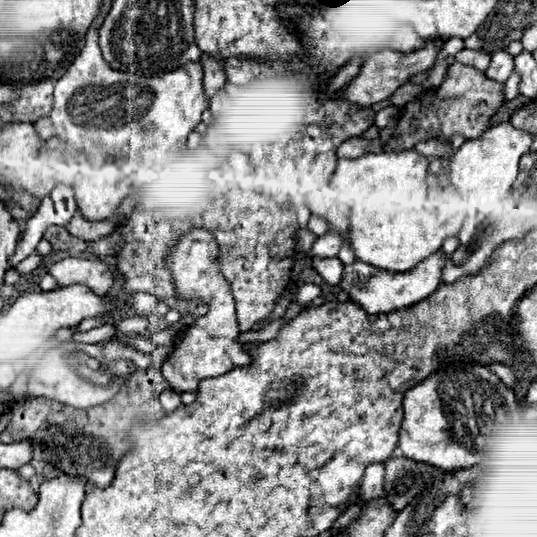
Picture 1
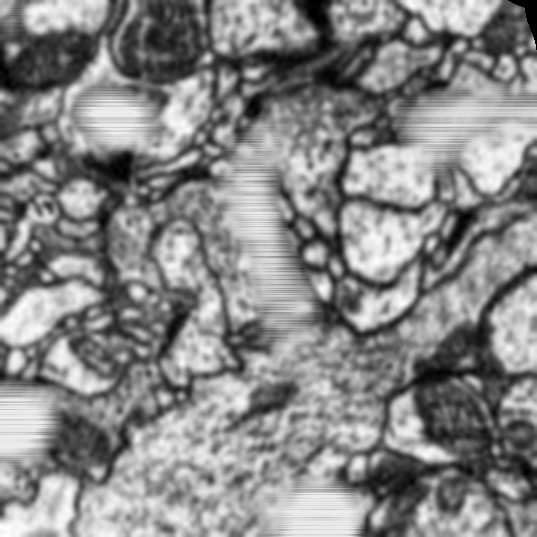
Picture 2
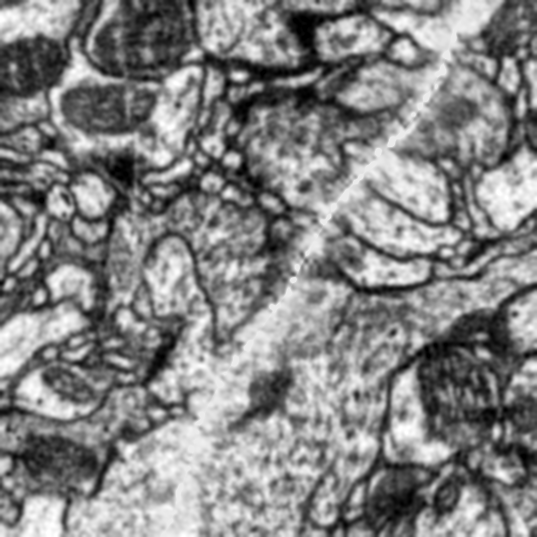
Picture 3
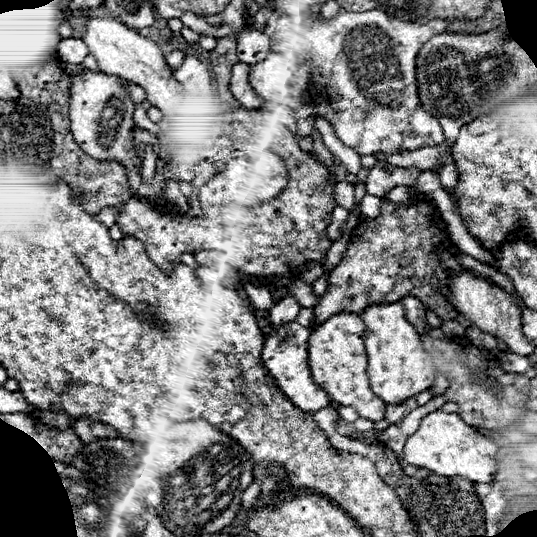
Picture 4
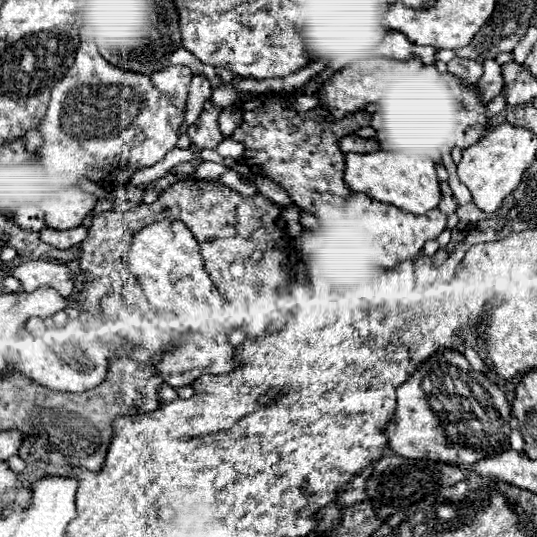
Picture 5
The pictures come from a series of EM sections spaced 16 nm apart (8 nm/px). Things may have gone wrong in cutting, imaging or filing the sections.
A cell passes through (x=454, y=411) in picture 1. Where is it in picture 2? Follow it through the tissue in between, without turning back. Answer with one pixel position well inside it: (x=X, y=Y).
(x=440, y=421)

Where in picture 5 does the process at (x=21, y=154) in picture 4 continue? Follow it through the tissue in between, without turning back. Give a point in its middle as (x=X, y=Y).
(x=67, y=431)

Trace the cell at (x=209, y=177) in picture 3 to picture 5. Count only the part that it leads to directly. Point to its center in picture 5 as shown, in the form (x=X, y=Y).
(x=208, y=171)

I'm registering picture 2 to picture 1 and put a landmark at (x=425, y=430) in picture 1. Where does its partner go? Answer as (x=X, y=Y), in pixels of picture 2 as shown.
(x=407, y=430)

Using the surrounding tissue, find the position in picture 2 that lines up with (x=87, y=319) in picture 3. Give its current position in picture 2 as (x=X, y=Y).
(x=100, y=293)

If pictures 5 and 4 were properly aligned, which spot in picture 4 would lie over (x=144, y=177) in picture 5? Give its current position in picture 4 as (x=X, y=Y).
(x=324, y=133)

